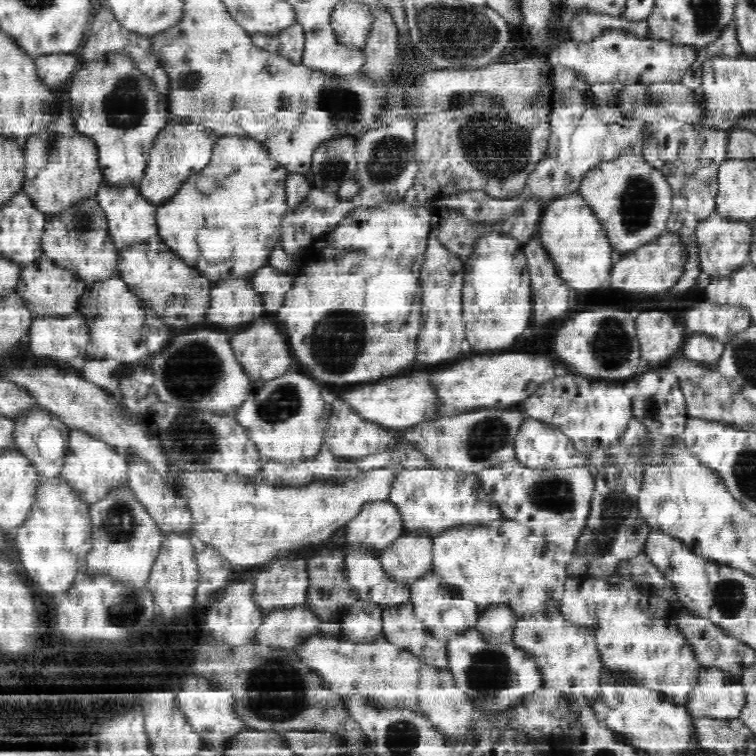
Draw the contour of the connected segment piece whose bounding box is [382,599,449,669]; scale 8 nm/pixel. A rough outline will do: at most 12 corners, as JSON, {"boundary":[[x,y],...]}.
{"boundary":[[411,599],[383,608],[383,632],[437,669],[448,638],[434,634]]}

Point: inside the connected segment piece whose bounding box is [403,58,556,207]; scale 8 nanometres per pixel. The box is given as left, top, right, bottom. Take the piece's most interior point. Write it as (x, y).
(482, 145)

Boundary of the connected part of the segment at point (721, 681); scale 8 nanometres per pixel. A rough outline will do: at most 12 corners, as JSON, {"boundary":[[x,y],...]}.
{"boundary":[[717,666],[702,667],[689,714],[739,718],[745,687]]}

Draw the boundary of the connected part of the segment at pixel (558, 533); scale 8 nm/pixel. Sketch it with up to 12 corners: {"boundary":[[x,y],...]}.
{"boundary":[[518,460],[479,472],[502,516],[566,555],[595,491],[588,466]]}

